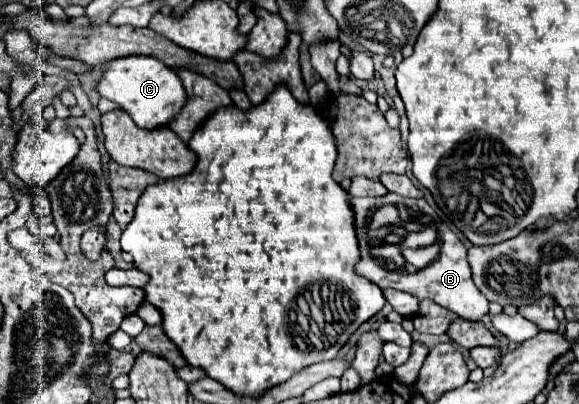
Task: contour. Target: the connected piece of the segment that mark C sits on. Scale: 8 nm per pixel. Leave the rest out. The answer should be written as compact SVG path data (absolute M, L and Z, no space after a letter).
M131 55L131 59L117 59L109 63L103 79L97 85L101 97L115 101L123 111L131 115L131 119L141 129L157 129L167 127L187 103L187 93L179 75L161 65L159 59L145 59L145 55Z

